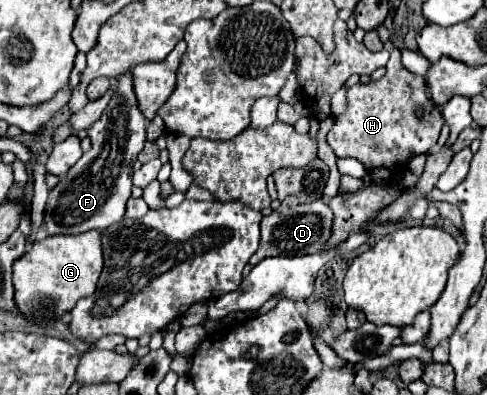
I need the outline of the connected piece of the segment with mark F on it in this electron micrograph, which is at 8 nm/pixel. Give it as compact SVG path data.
M130 72L116 78L116 94L102 118L86 132L92 140L92 150L86 152L66 174L64 180L50 192L44 222L48 236L54 234L82 234L88 230L102 230L124 218L126 202L132 194L132 164L146 142L146 120L138 110L132 90Z

